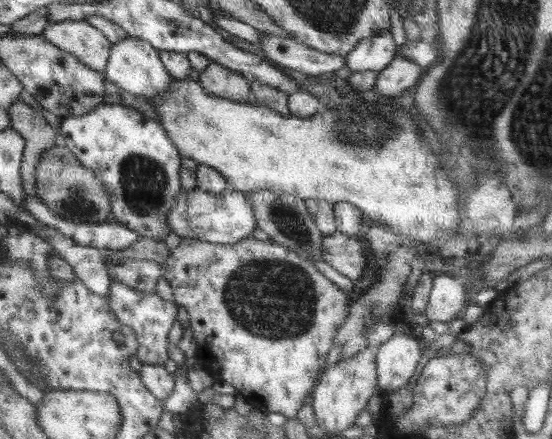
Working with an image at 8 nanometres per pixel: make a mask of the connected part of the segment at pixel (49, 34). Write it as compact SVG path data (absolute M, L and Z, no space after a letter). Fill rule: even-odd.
M66 20L51 23L44 32L45 37L60 48L75 54L81 61L96 70L108 67L114 43L105 31L89 20Z

